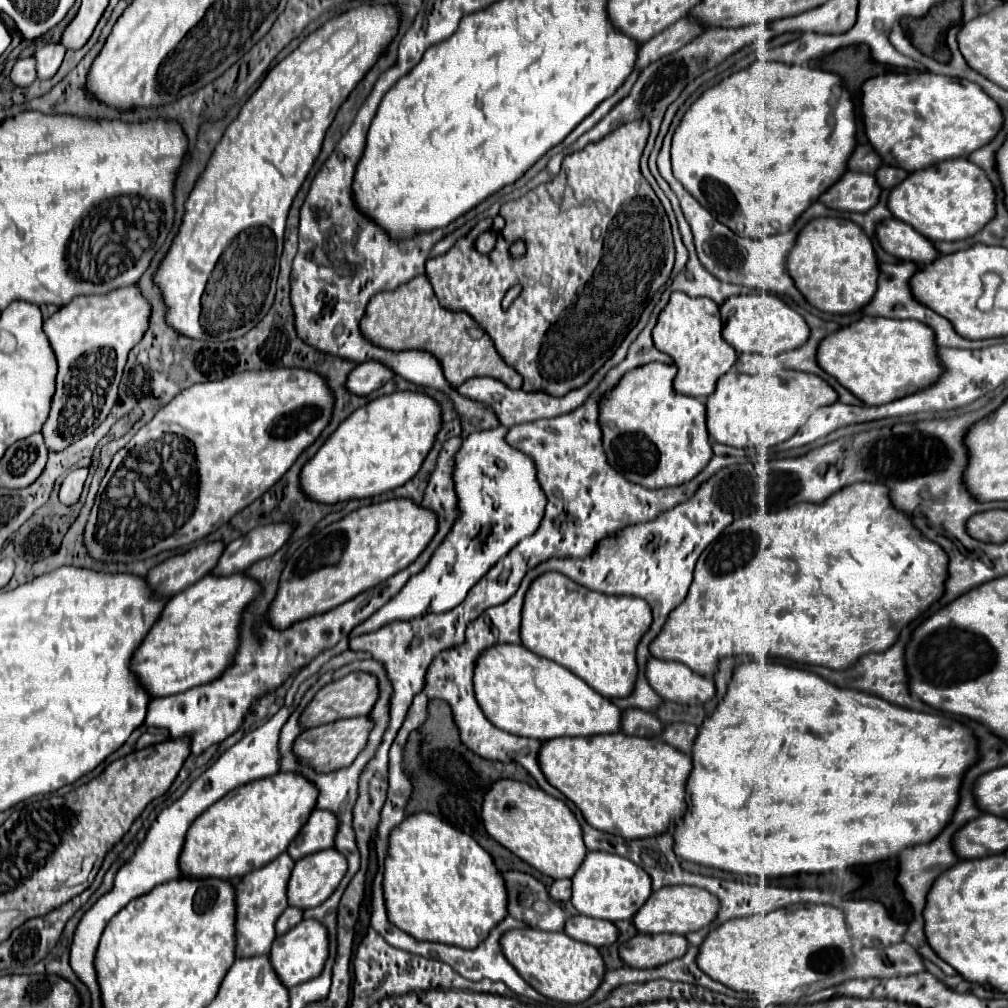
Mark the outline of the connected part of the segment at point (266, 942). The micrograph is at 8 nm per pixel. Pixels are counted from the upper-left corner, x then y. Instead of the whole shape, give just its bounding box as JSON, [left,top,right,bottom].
[236,852,296,958]

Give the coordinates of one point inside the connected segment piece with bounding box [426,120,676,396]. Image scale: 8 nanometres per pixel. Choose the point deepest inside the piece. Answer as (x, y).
(600, 264)

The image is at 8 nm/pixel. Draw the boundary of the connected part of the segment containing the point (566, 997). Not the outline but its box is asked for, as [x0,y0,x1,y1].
[500,928,604,1002]

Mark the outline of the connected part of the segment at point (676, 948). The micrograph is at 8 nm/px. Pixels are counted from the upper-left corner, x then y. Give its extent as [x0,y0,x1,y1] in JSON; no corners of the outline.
[620,934,686,968]

